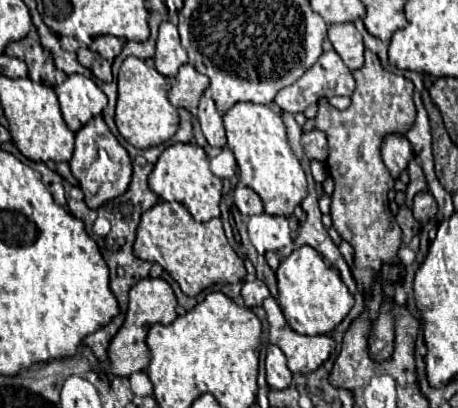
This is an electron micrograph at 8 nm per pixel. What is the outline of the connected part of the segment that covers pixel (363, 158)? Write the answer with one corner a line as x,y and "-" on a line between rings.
365,50
365,66
353,72
357,88
351,96
347,110
337,110
326,101
319,99
315,116
315,128
327,136
329,142
329,174
335,182
331,218
335,230
355,250
353,276
365,292
371,290
373,280
383,264
397,262
397,250
401,246
401,228
389,210
389,188
395,184
389,170
381,160
381,144
389,134
405,134
415,122
413,104
413,82
387,72
377,54

